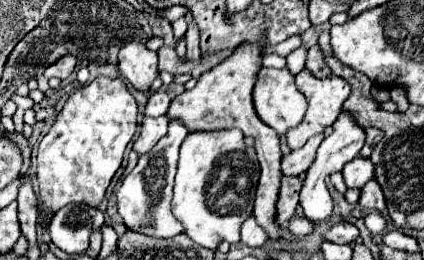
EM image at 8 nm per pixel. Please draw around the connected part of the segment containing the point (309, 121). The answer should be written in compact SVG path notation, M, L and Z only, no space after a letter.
M303 69L295 77L295 85L307 97L307 113L295 129L287 131L289 149L299 149L309 137L323 133L325 127L333 125L341 113L341 105L349 97L349 83L341 81L337 75L317 79Z

